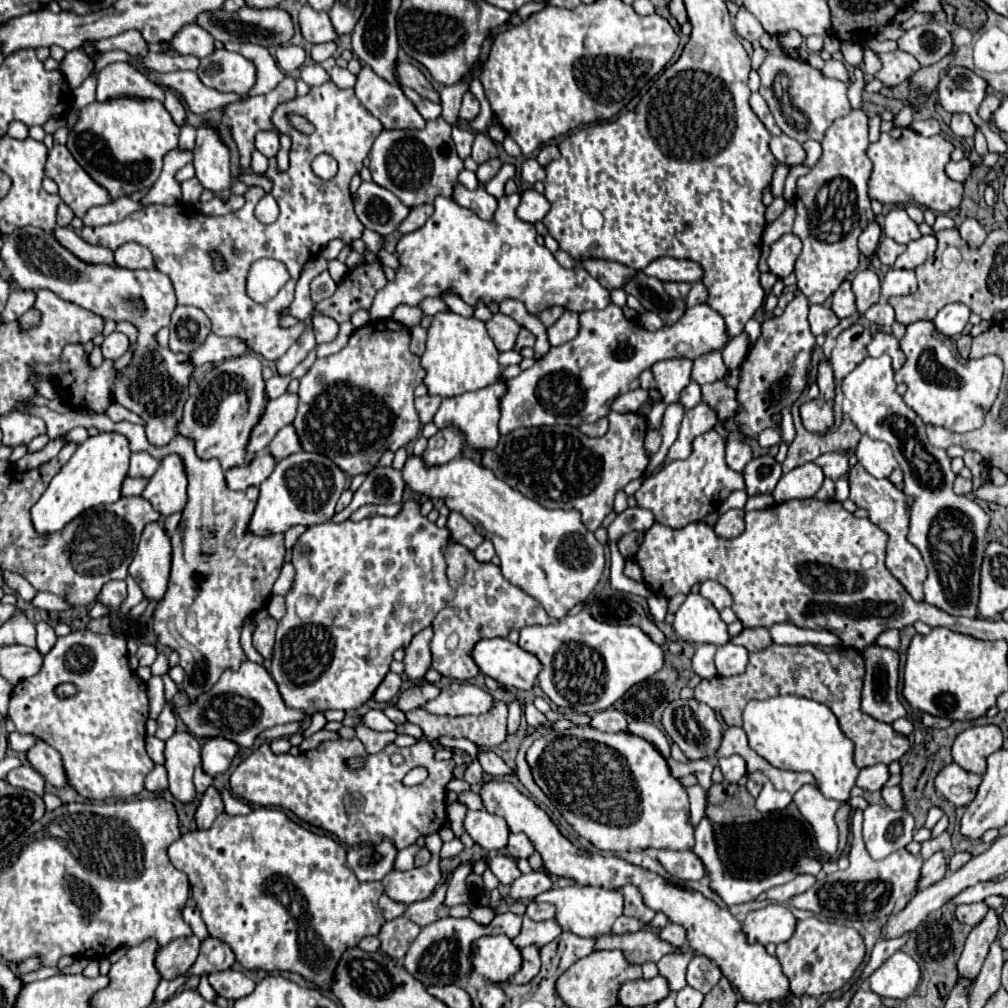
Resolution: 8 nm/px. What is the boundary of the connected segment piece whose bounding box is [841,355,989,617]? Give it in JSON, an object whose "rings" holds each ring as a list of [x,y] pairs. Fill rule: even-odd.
{"rings":[[[881,355],[881,357],[865,357],[841,383],[845,399],[851,403],[849,417],[855,423],[855,427],[863,433],[869,435],[871,439],[881,439],[885,441],[899,463],[899,467],[905,473],[905,487],[903,491],[907,495],[915,497],[915,503],[911,505],[911,527],[907,539],[921,551],[925,565],[927,565],[927,581],[925,581],[925,601],[939,607],[941,611],[949,615],[963,615],[963,617],[975,617],[977,615],[977,597],[979,597],[979,567],[983,561],[983,551],[987,545],[987,525],[989,525],[989,515],[971,499],[965,495],[955,495],[953,493],[953,479],[955,473],[949,467],[949,457],[943,449],[935,449],[925,435],[925,423],[915,421],[915,411],[911,411],[903,397],[895,393],[895,381],[893,381],[893,367],[891,367],[891,357]]]}

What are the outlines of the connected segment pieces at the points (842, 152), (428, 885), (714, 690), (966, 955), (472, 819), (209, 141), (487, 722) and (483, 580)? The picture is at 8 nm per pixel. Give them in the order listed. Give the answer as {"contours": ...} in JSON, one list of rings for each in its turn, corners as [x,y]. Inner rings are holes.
{"contours":[[[[853,109],[843,119],[837,119],[821,141],[823,155],[811,171],[797,179],[797,217],[793,233],[803,241],[803,249],[795,263],[797,287],[811,303],[825,303],[825,299],[847,279],[859,265],[859,247],[857,237],[875,219],[869,195],[867,181],[871,173],[871,161],[865,155],[869,147],[867,129],[869,119],[865,111]]],[[[429,845],[429,851],[433,853],[431,861],[423,867],[415,867],[411,871],[391,871],[383,877],[383,887],[385,893],[399,903],[415,903],[415,901],[423,901],[429,899],[437,887],[437,883],[441,883],[441,871],[439,871],[439,849]]],[[[769,645],[759,653],[751,653],[749,667],[743,675],[735,677],[711,677],[701,679],[695,687],[695,699],[707,703],[717,711],[727,725],[743,725],[741,713],[745,705],[753,699],[769,699],[775,695],[799,695],[827,705],[839,721],[843,735],[847,735],[855,745],[855,765],[859,769],[871,767],[875,763],[893,763],[909,751],[909,739],[897,733],[889,723],[879,723],[871,715],[863,713],[859,707],[859,675],[865,675],[863,657],[853,648],[838,646],[831,651],[823,651],[815,645],[791,647],[791,645]]],[[[991,907],[983,917],[983,921],[973,927],[973,931],[965,941],[963,955],[957,963],[961,977],[969,977],[969,979],[977,977],[997,933],[999,933],[999,917],[997,917],[997,911]]],[[[467,811],[465,831],[487,851],[499,851],[507,845],[509,827],[499,815],[491,815],[487,811]]],[[[207,123],[197,129],[197,143],[193,149],[193,165],[197,179],[203,187],[211,189],[217,197],[227,199],[231,187],[229,173],[229,147],[223,143],[221,135]]],[[[495,701],[495,707],[483,715],[465,715],[465,717],[439,717],[439,715],[431,715],[423,709],[413,709],[407,711],[407,721],[413,725],[419,725],[425,733],[425,737],[429,741],[435,741],[439,737],[451,737],[451,739],[469,739],[473,743],[477,743],[481,749],[491,749],[499,743],[505,741],[507,737],[507,705],[503,701]]],[[[449,539],[445,545],[445,561],[447,561],[447,579],[455,591],[455,599],[443,607],[431,623],[433,639],[431,639],[431,653],[433,653],[433,669],[439,671],[443,677],[469,681],[477,677],[481,671],[471,657],[471,651],[477,641],[493,639],[493,637],[507,637],[509,631],[519,631],[527,625],[549,625],[555,623],[545,609],[529,597],[519,587],[511,585],[503,575],[501,567],[493,563],[479,563],[473,553]],[[457,635],[459,643],[453,651],[447,651],[447,637]]]]}

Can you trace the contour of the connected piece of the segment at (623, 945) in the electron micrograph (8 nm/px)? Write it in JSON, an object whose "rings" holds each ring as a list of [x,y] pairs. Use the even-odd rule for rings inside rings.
{"rings":[[[637,931],[627,935],[599,935],[595,937],[595,949],[619,949],[625,953],[629,963],[643,965],[647,961],[659,961],[663,955],[675,951],[677,947],[661,941],[657,933]]]}

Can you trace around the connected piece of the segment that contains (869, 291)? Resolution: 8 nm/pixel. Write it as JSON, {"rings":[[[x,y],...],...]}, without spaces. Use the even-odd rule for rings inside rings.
{"rings":[[[873,269],[859,271],[853,279],[853,293],[857,297],[857,311],[865,313],[881,297],[881,283]]]}

